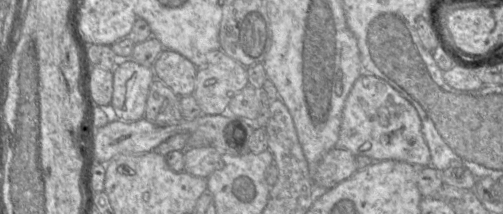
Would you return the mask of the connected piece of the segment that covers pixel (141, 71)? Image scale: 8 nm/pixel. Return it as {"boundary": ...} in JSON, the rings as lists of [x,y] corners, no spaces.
{"boundary":[[[132,59],[119,60],[119,64],[113,70],[113,95],[111,105],[123,121],[138,121],[145,116],[146,101],[149,89],[156,78],[152,67],[146,67]]]}

